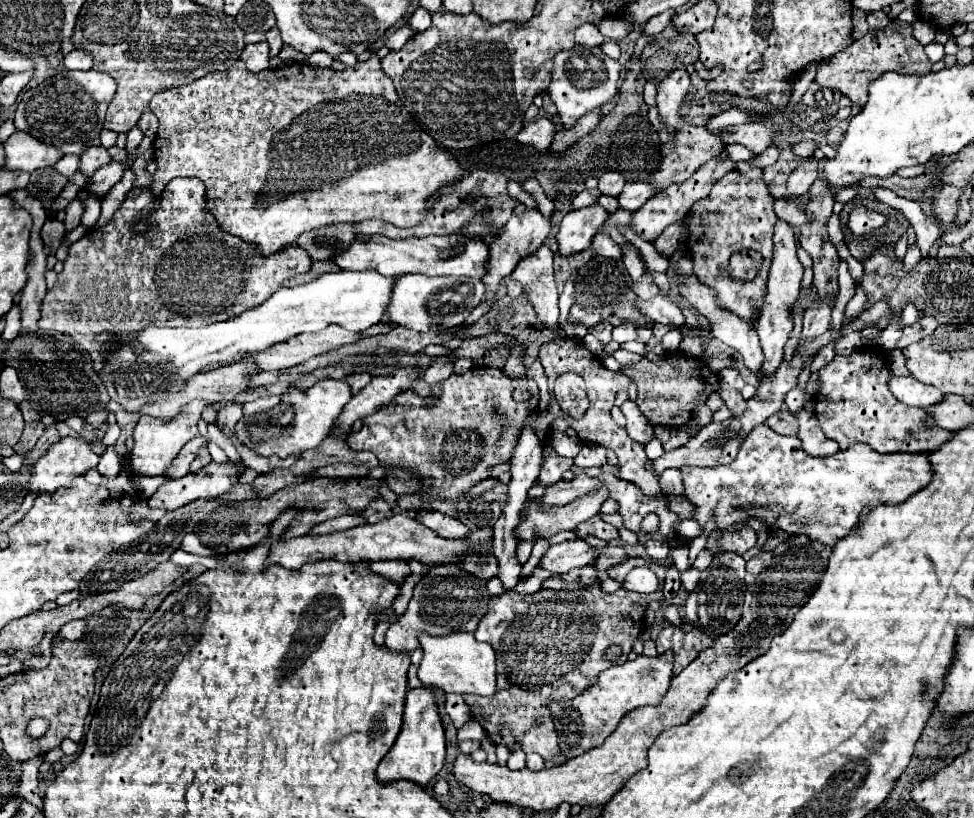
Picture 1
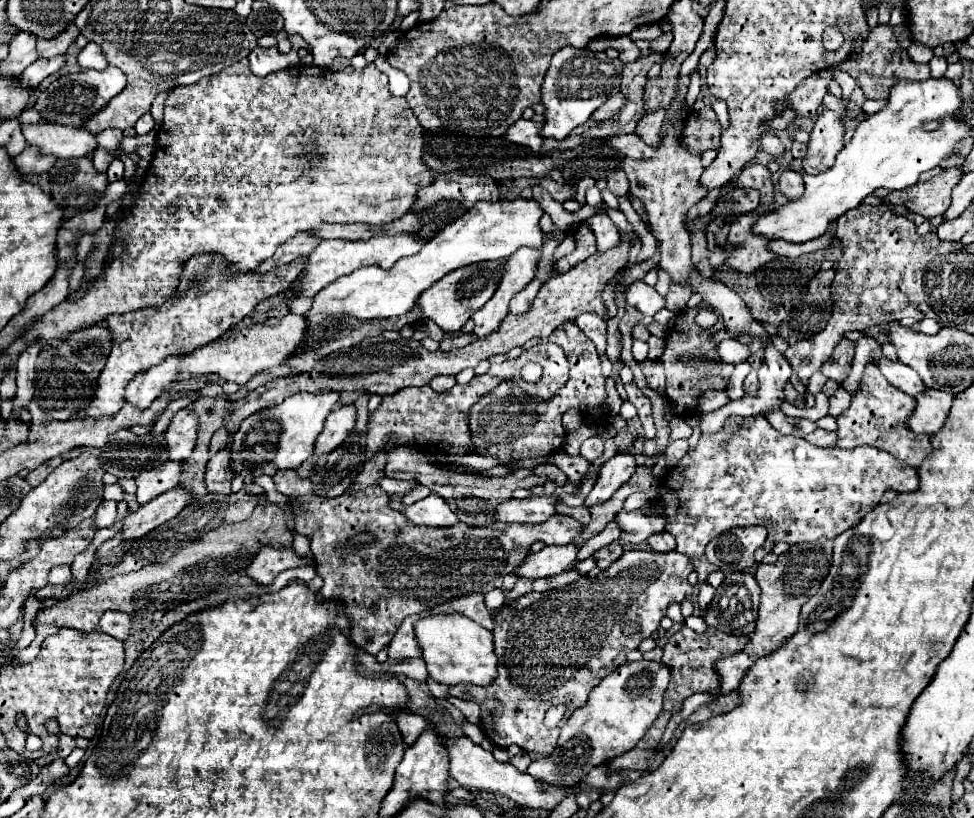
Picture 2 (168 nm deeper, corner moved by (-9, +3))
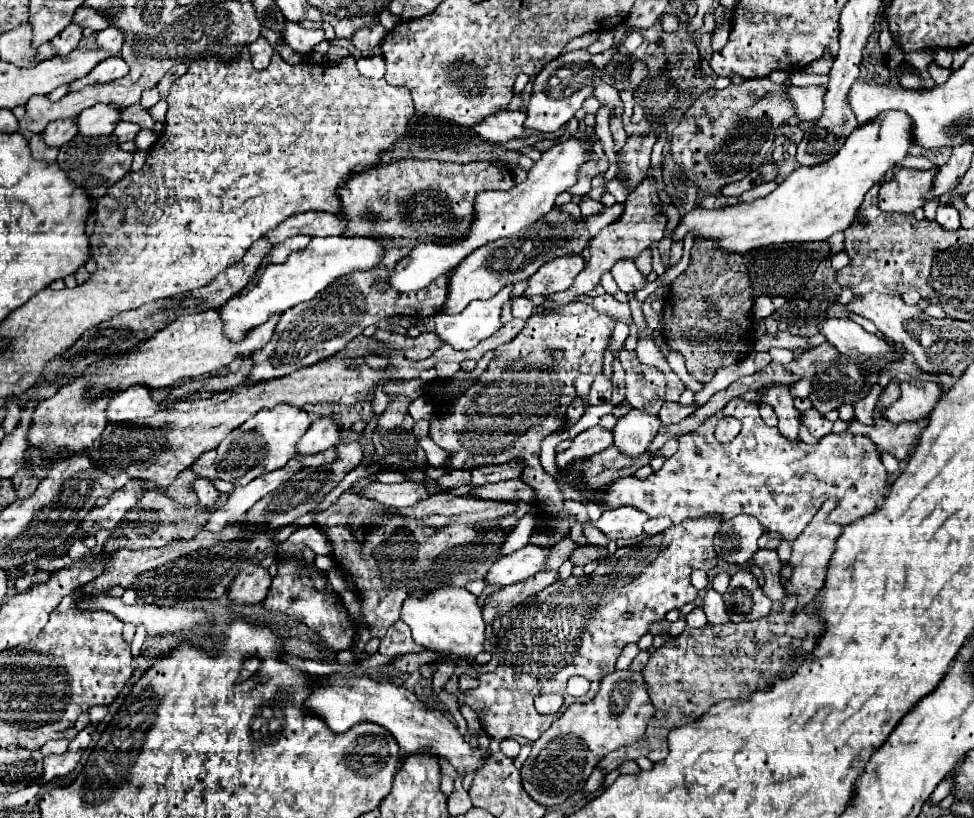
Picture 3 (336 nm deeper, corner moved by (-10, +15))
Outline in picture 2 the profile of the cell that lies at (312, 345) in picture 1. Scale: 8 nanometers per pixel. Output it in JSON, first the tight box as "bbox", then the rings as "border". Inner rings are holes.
{"bbox":[175,313,307,385],"border":[[[287,313],[283,317],[271,317],[259,323],[251,323],[239,331],[227,331],[213,343],[203,345],[195,349],[193,353],[189,353],[183,359],[183,365],[179,367],[179,377],[175,377],[175,381],[205,377],[209,373],[215,373],[225,381],[245,385],[257,371],[283,365],[285,359],[291,357],[291,353],[295,353],[305,331],[307,331],[305,319],[293,313]]]}

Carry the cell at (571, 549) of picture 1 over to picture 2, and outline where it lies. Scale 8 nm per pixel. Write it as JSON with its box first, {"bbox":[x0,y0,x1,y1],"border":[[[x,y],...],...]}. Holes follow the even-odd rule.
{"bbox":[513,545,579,579],"border":[[[549,545],[539,553],[529,553],[513,573],[523,579],[541,579],[563,573],[577,557],[579,549],[575,545]]]}

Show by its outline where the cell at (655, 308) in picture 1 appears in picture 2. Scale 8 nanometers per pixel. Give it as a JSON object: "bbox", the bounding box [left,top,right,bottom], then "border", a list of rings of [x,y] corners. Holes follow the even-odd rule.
{"bbox":[625,281,665,315],"border":[[[645,281],[631,283],[625,291],[625,299],[631,307],[645,315],[655,315],[659,309],[665,307],[665,299],[653,287],[645,285]]]}

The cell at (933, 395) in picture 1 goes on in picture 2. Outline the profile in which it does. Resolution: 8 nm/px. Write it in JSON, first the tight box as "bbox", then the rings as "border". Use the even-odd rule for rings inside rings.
{"bbox":[871,357,925,397],"border":[[[873,357],[871,363],[881,369],[881,373],[887,377],[887,381],[891,385],[895,385],[897,389],[905,391],[907,395],[917,397],[919,393],[923,393],[925,385],[923,385],[921,377],[911,367],[903,365],[901,361],[891,361],[887,357]]]}

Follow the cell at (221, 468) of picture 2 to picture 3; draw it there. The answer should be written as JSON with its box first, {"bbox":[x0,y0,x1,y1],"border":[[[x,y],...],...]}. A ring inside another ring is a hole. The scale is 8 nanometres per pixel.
{"bbox":[194,477,220,509],"border":[[[198,477],[194,481],[194,489],[198,493],[198,505],[202,509],[212,509],[212,505],[216,503],[216,499],[220,495],[220,491],[214,485],[214,481],[208,479],[208,477]]]}

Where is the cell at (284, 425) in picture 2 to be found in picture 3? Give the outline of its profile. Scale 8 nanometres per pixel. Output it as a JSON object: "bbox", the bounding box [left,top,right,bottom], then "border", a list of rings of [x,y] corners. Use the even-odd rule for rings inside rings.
{"bbox":[216,405,310,483],"border":[[[276,405],[274,409],[260,409],[254,417],[250,417],[240,429],[228,433],[228,437],[216,447],[216,461],[232,473],[234,483],[238,483],[250,469],[262,467],[264,473],[282,469],[294,455],[296,443],[310,427],[310,413],[296,405]]]}

